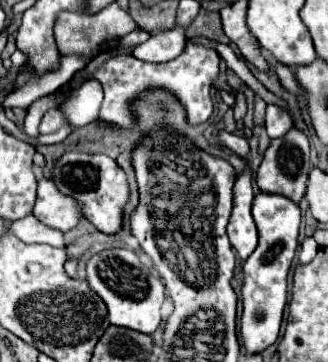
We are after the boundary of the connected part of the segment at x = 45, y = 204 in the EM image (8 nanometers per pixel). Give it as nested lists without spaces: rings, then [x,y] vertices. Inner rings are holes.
[[[34,165],[33,171],[38,180],[37,199],[34,205],[36,219],[64,233],[76,227],[76,223],[82,219],[82,211],[78,211],[78,203],[74,203],[70,195],[62,195],[58,187],[54,187],[54,181],[43,176],[41,168]]]

